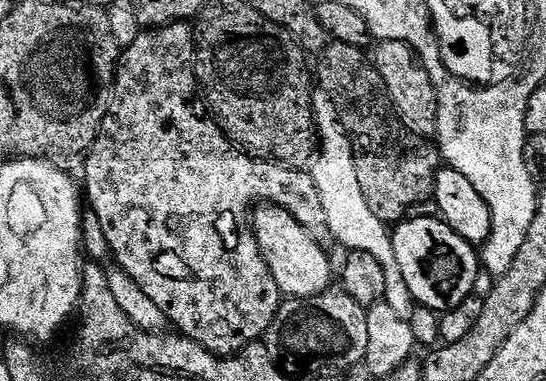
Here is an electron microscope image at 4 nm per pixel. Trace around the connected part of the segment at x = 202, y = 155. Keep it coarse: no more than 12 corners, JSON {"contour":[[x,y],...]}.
{"contour":[[195,30],[124,47],[83,194],[116,265],[236,356],[283,295],[253,235],[325,244],[312,173],[197,114]]}

